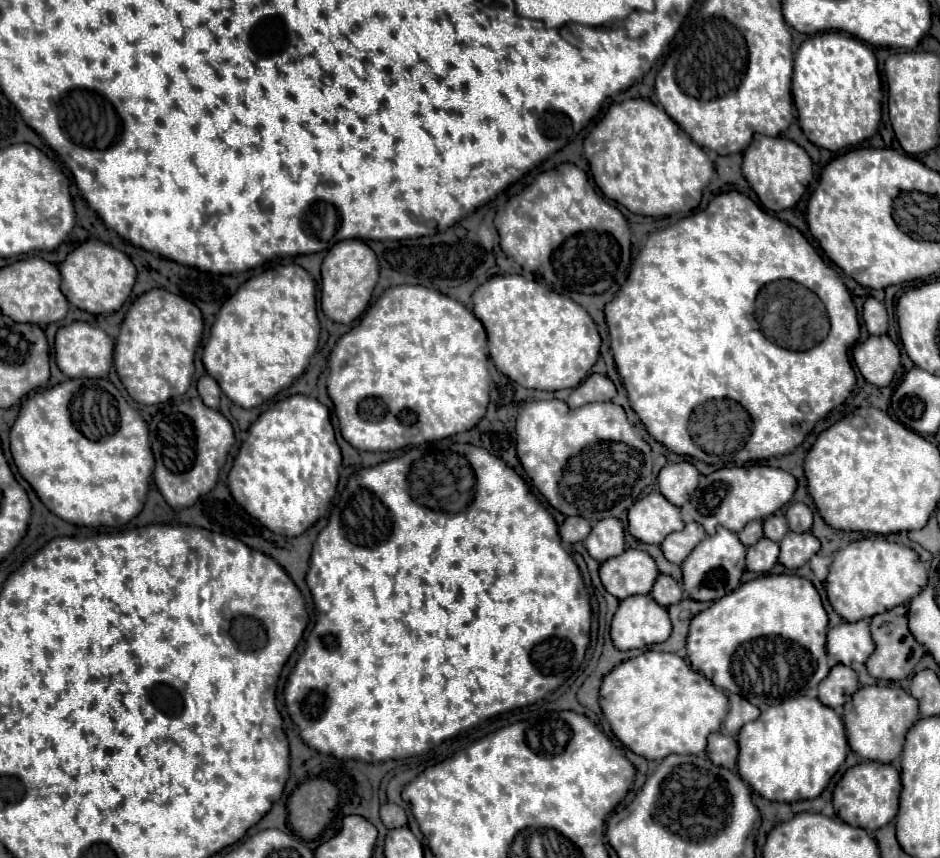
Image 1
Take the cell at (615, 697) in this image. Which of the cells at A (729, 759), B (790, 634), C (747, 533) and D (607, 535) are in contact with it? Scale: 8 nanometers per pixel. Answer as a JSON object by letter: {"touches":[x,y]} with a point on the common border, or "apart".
{"A":{"touches":[708,736]},"B":{"touches":[705,676]},"C":"apart","D":"apart"}

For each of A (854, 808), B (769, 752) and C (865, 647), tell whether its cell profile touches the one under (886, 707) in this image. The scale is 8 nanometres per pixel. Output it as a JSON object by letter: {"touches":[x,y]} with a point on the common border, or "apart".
{"A":{"touches":[876,760]},"B":{"touches":[844,730]},"C":"apart"}

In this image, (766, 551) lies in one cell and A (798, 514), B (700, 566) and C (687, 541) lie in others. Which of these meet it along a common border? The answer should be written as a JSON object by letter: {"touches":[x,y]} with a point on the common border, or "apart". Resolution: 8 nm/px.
{"A":"apart","B":{"touches":[744,559]},"C":"apart"}

